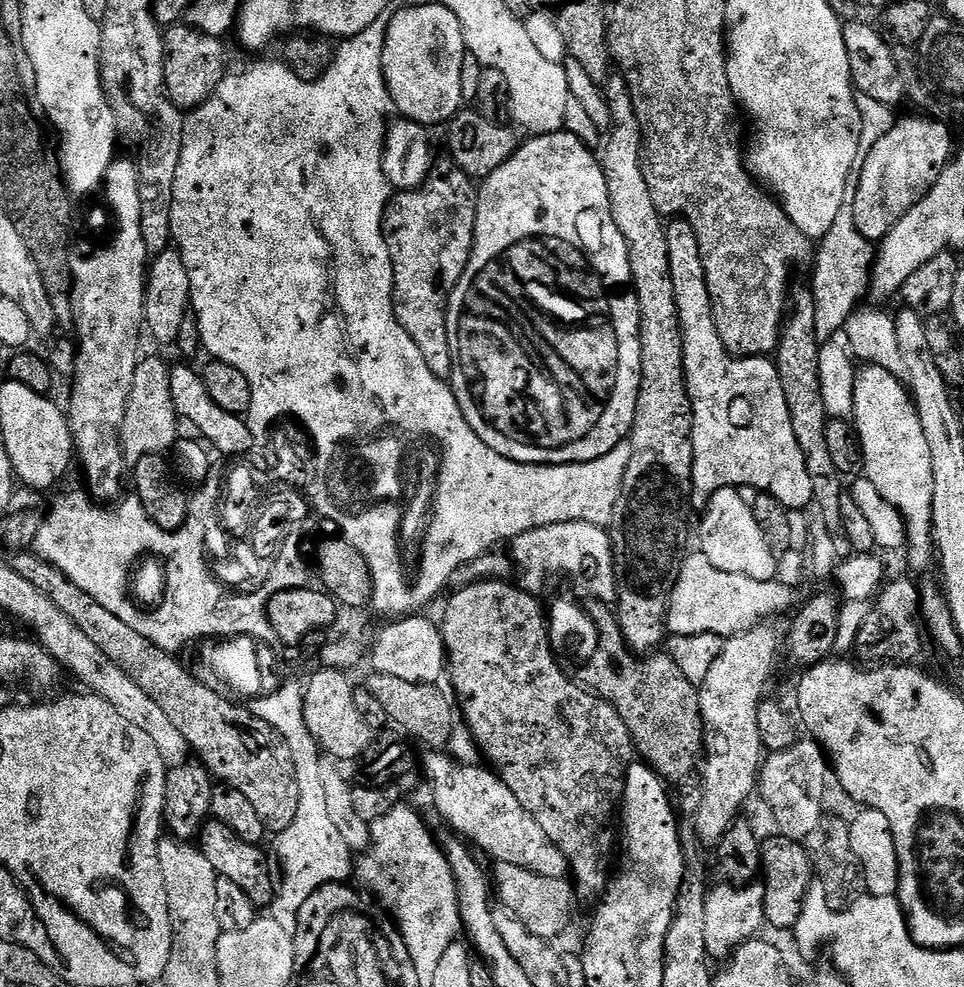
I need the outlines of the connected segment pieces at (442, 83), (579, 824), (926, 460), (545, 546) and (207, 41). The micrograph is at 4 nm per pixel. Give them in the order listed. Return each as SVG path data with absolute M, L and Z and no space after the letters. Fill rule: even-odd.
M435 2L428 5L405 7L403 11L404 16L392 17L391 15L389 17L387 30L384 34L384 81L391 96L393 109L401 117L423 126L431 126L430 124L450 119L458 106L462 104L459 87L463 80L463 64L456 64L456 60L452 60L452 76L440 76L440 80L436 80L436 84L432 84L432 80L427 80L427 82L424 80L424 65L428 66L428 72L432 72L432 66L435 64L433 56L428 56L427 59L424 50L434 50L432 40L436 42L434 34L438 36L439 26L443 24L451 26L456 16L446 6L438 5ZM402 50L406 50L406 62L412 62L408 66L413 66L412 70L408 68L406 82L404 82L404 76L396 78L398 66L402 68L402 56L404 56Z
M490 579L490 580L480 580L474 584L466 585L464 588L457 588L455 591L451 593L453 595L448 600L448 605L444 608L444 624L442 623L442 631L444 634L444 650L446 653L446 664L450 669L450 680L452 676L452 684L456 687L456 692L460 695L460 708L464 711L464 720L468 723L468 728L472 731L472 736L476 739L476 744L478 747L484 751L484 756L489 760L491 767L494 769L495 774L499 776L501 781L512 790L514 796L518 798L518 801L522 804L522 806L532 815L534 820L540 824L540 828L544 830L544 834L549 836L549 841L554 844L558 848L558 850L565 855L566 859L568 859L568 866L570 869L571 879L574 881L574 892L577 897L585 896L586 899L595 901L597 898L603 897L605 888L608 887L608 881L610 879L610 871L608 872L608 867L613 867L614 864L614 856L612 860L612 843L617 843L618 840L618 828L614 823L614 819L619 807L619 804L623 801L624 796L624 786L625 786L625 778L627 776L628 767L636 756L634 741L627 730L627 726L624 724L623 720L617 715L617 713L611 708L611 705L605 701L603 697L599 695L594 696L588 692L586 692L582 687L578 686L574 682L570 682L569 678L564 674L564 668L561 667L559 663L554 661L554 648L552 645L551 635L547 632L546 629L546 613L544 614L543 610L540 608L539 602L531 596L528 592L523 592L520 588L515 588L512 585L512 582L509 582L507 579Z
M886 369L880 371L880 376L872 376L872 380L876 380L876 384L872 384L872 380L862 380L859 377L856 381L860 384L860 408L864 408L864 412L868 412L868 416L864 416L864 437L858 440L859 447L868 444L868 456L863 459L862 472L866 476L872 472L872 477L869 478L870 482L876 480L874 486L878 488L878 493L882 494L882 498L888 502L892 508L908 523L908 540L906 540L906 547L910 553L910 564L913 569L924 568L928 564L928 559L933 559L934 556L934 539L932 527L932 495L934 494L934 470L931 469L931 456L930 449L926 442L926 435L923 434L922 424L919 421L919 414L916 413L916 406L913 404L913 397L910 395L909 389L906 387L905 381L899 375L888 372Z
M580 520L573 524L551 524L517 536L511 541L510 548L516 551L515 563L524 564L525 574L536 580L550 575L551 572L561 572L564 576L573 576L589 597L593 598L601 591L605 597L611 598L618 592L618 552L617 549L616 552L612 549L612 540L604 531L599 524L584 524Z
M172 26L164 39L164 88L172 104L181 110L195 110L212 95L213 90L223 82L224 44L221 37L212 37L189 26Z

